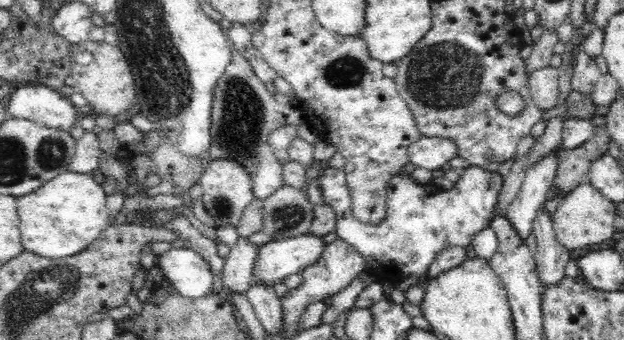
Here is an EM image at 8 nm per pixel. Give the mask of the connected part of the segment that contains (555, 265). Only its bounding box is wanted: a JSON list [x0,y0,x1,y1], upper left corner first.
[532,206,571,290]

